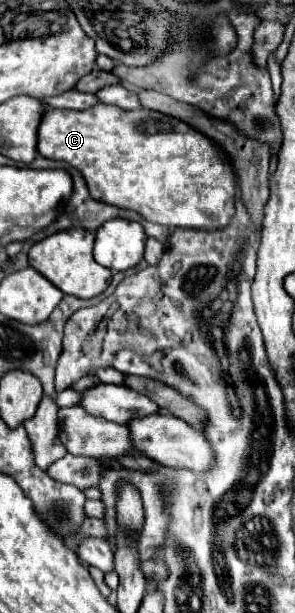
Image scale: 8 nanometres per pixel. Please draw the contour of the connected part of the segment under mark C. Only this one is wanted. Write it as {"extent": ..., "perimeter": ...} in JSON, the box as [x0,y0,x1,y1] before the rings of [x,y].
{"extent":[36,105,236,229],"perimeter":[[[94,105],[84,111],[46,109],[38,127],[36,151],[54,161],[66,161],[76,167],[90,191],[90,197],[120,209],[140,213],[144,219],[168,227],[202,227],[220,229],[228,225],[234,213],[236,199],[236,175],[232,163],[222,157],[216,143],[198,133],[184,121],[162,115],[150,109],[124,111],[114,105]]]}

